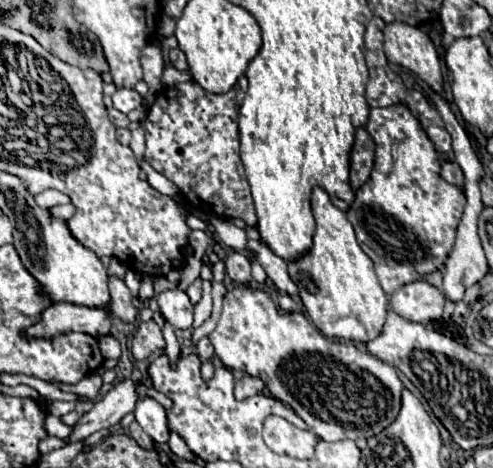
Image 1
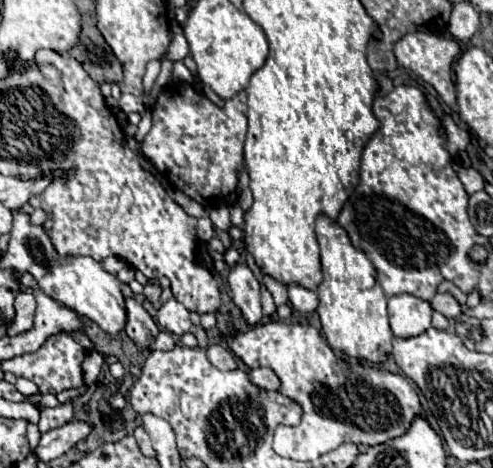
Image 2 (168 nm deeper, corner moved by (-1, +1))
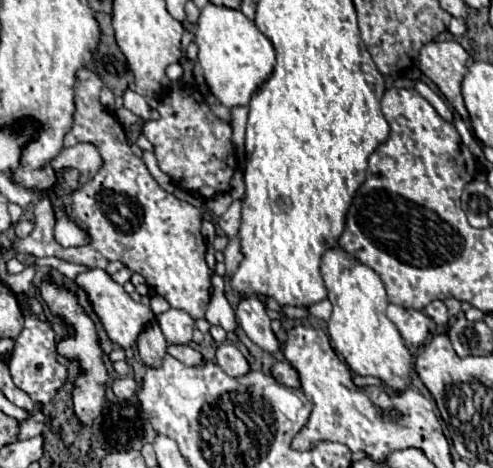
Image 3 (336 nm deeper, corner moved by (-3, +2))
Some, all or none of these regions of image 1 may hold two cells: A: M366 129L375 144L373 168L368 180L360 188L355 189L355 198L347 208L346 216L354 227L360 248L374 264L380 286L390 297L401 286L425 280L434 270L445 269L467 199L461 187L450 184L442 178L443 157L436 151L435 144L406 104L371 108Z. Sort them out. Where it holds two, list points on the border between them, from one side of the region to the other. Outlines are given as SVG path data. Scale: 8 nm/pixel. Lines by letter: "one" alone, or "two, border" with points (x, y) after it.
A: one

